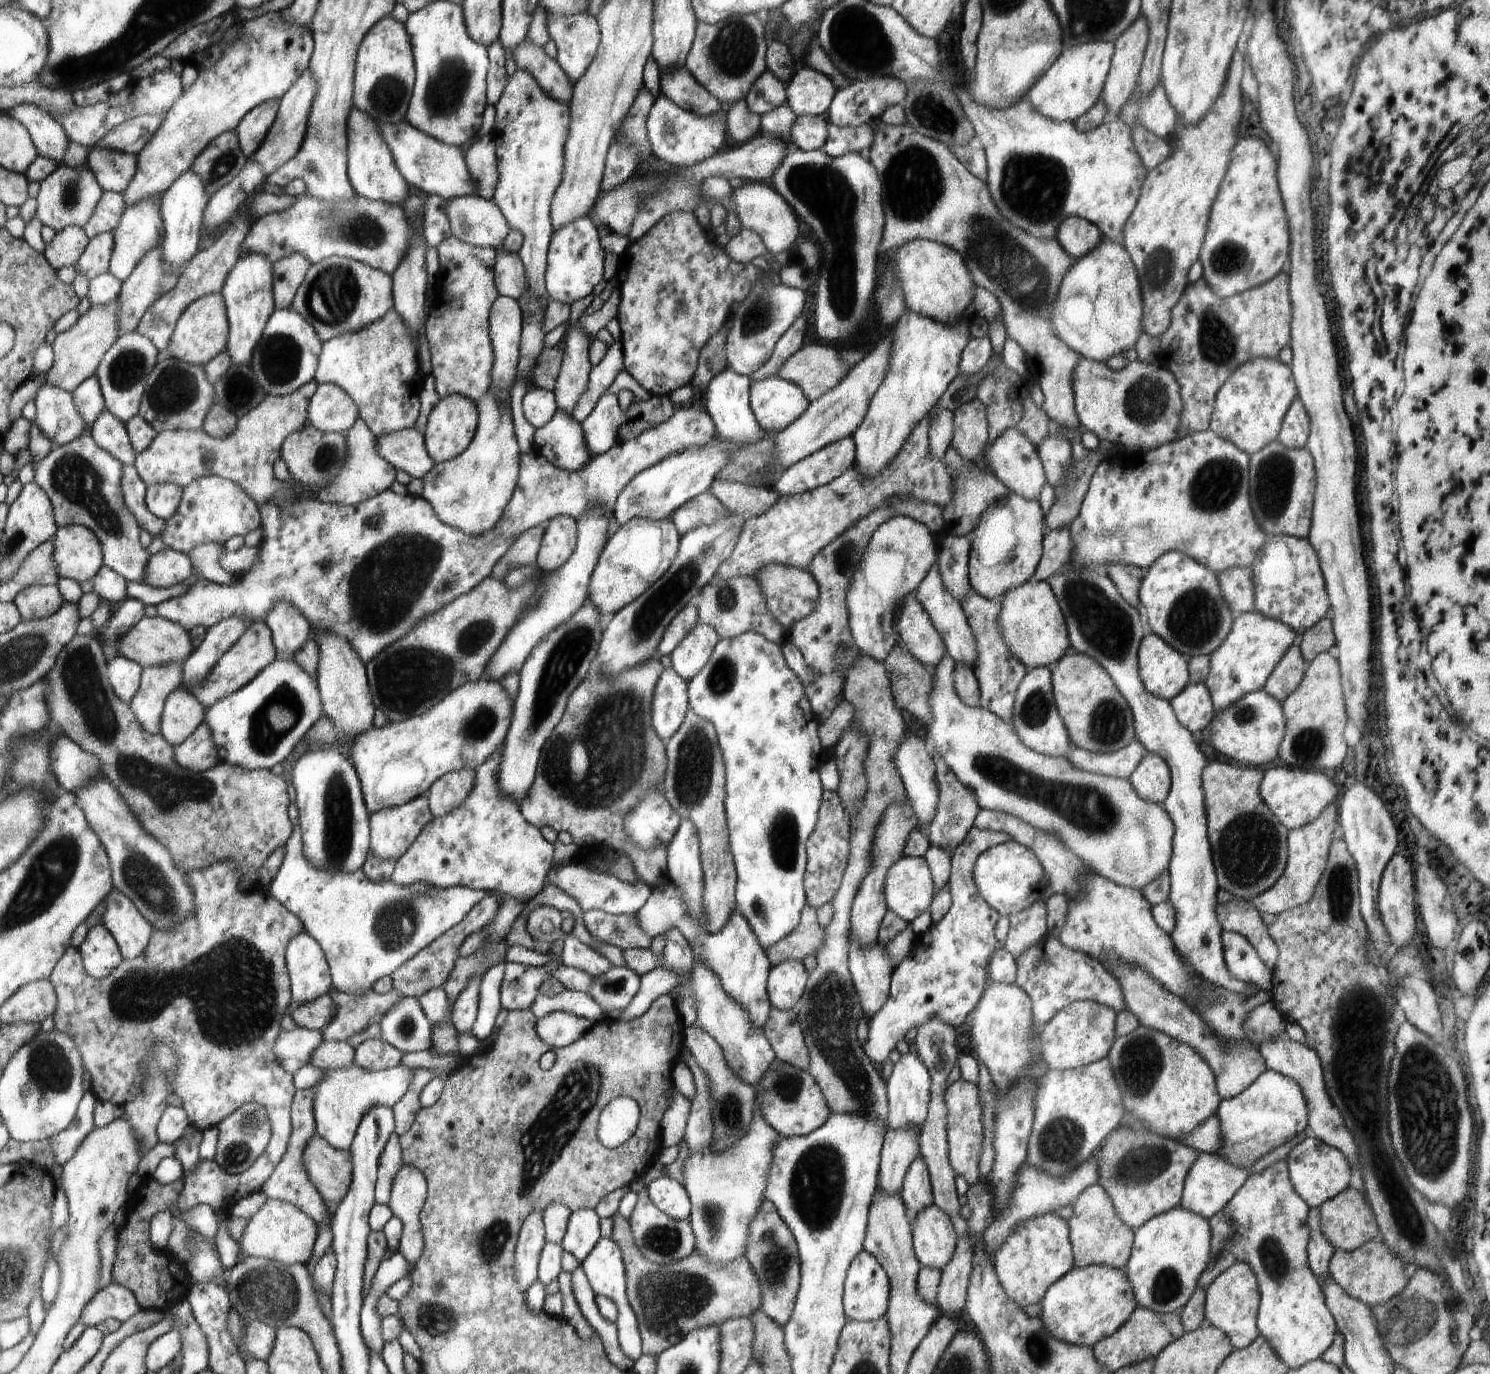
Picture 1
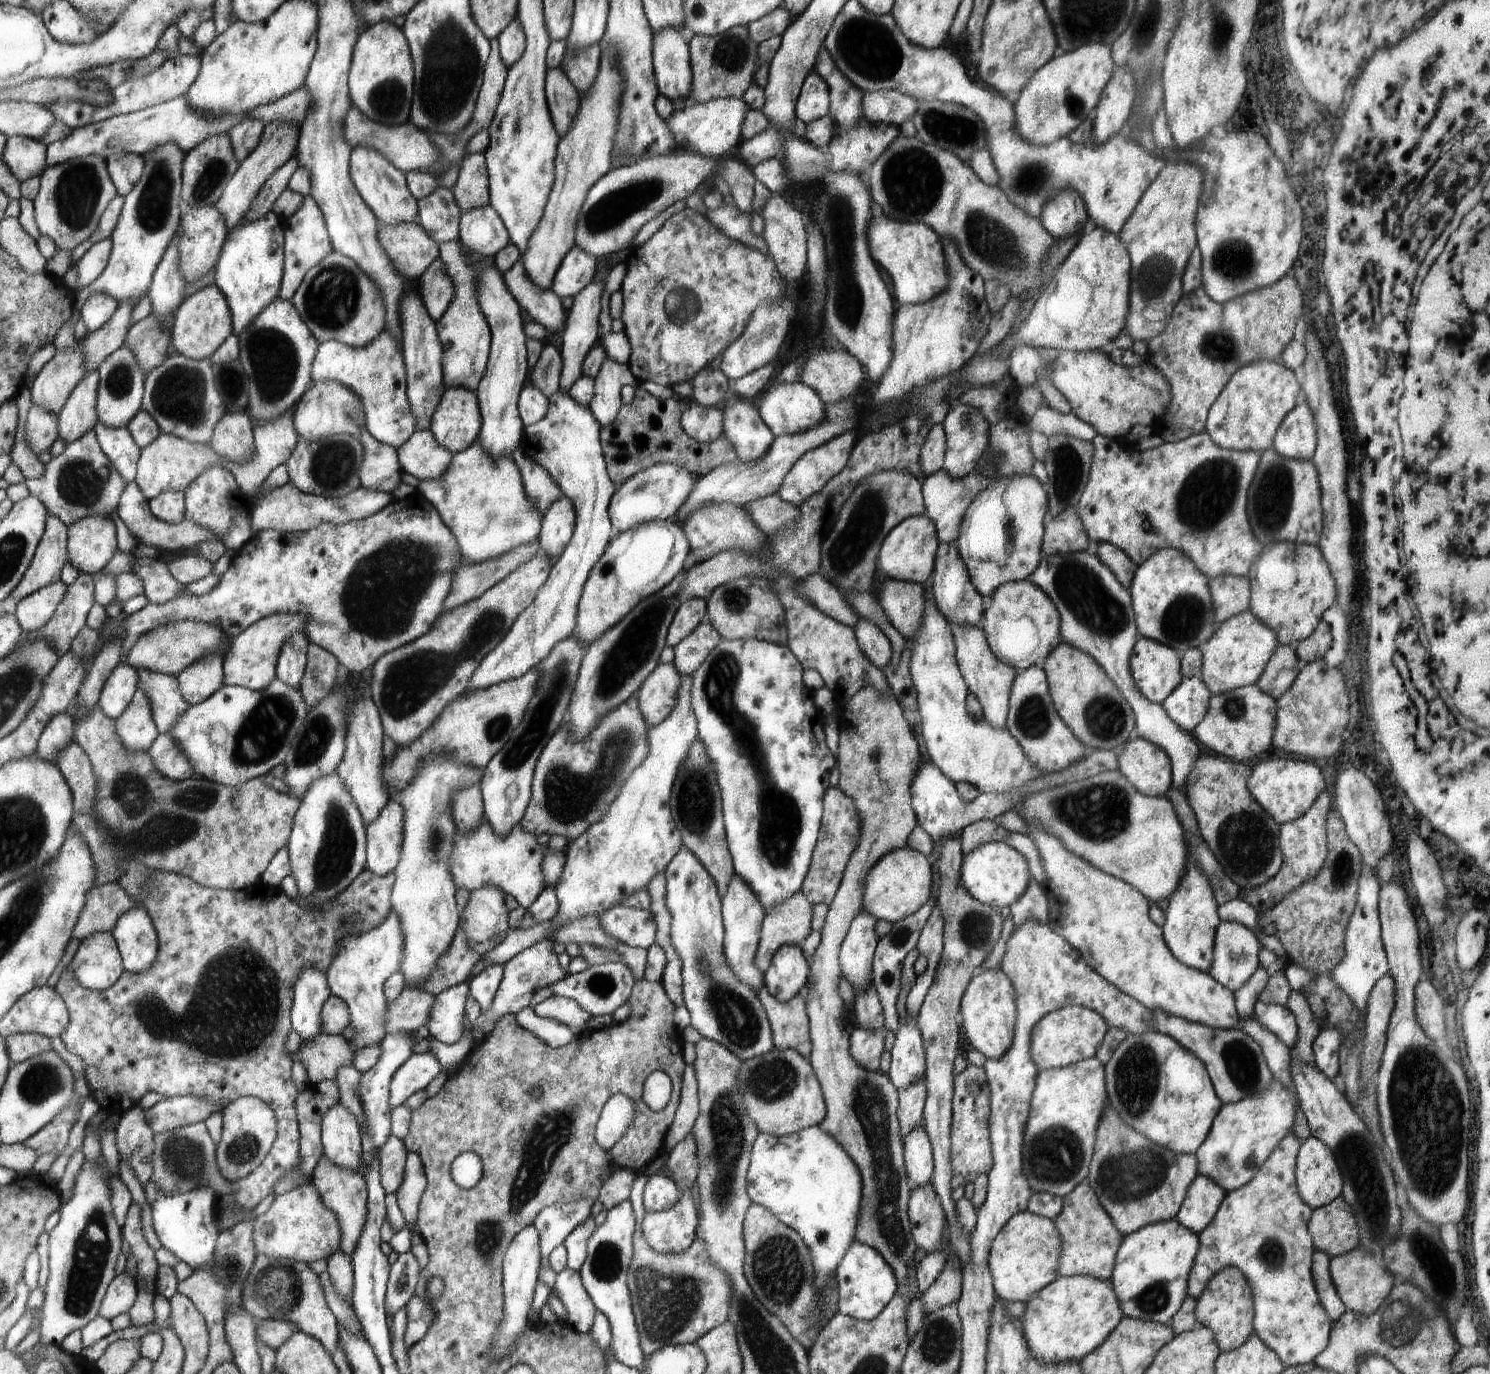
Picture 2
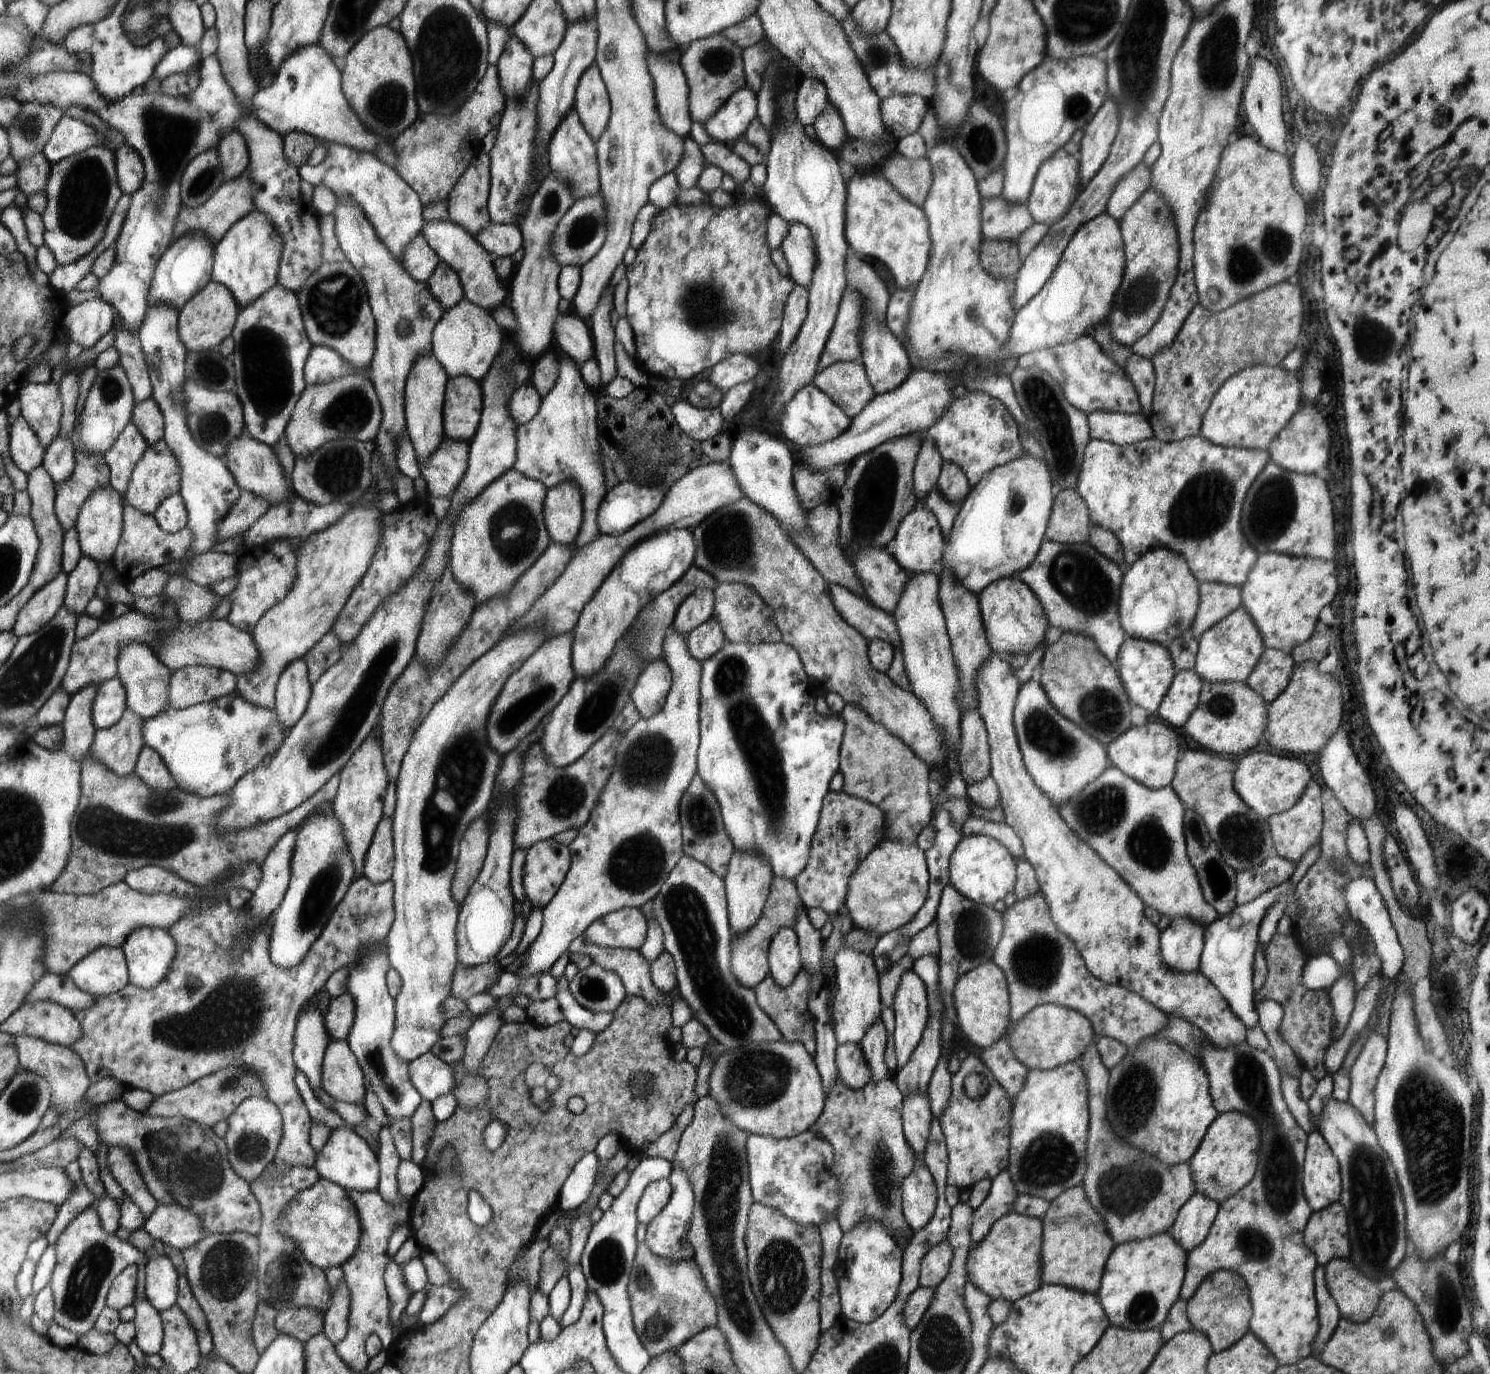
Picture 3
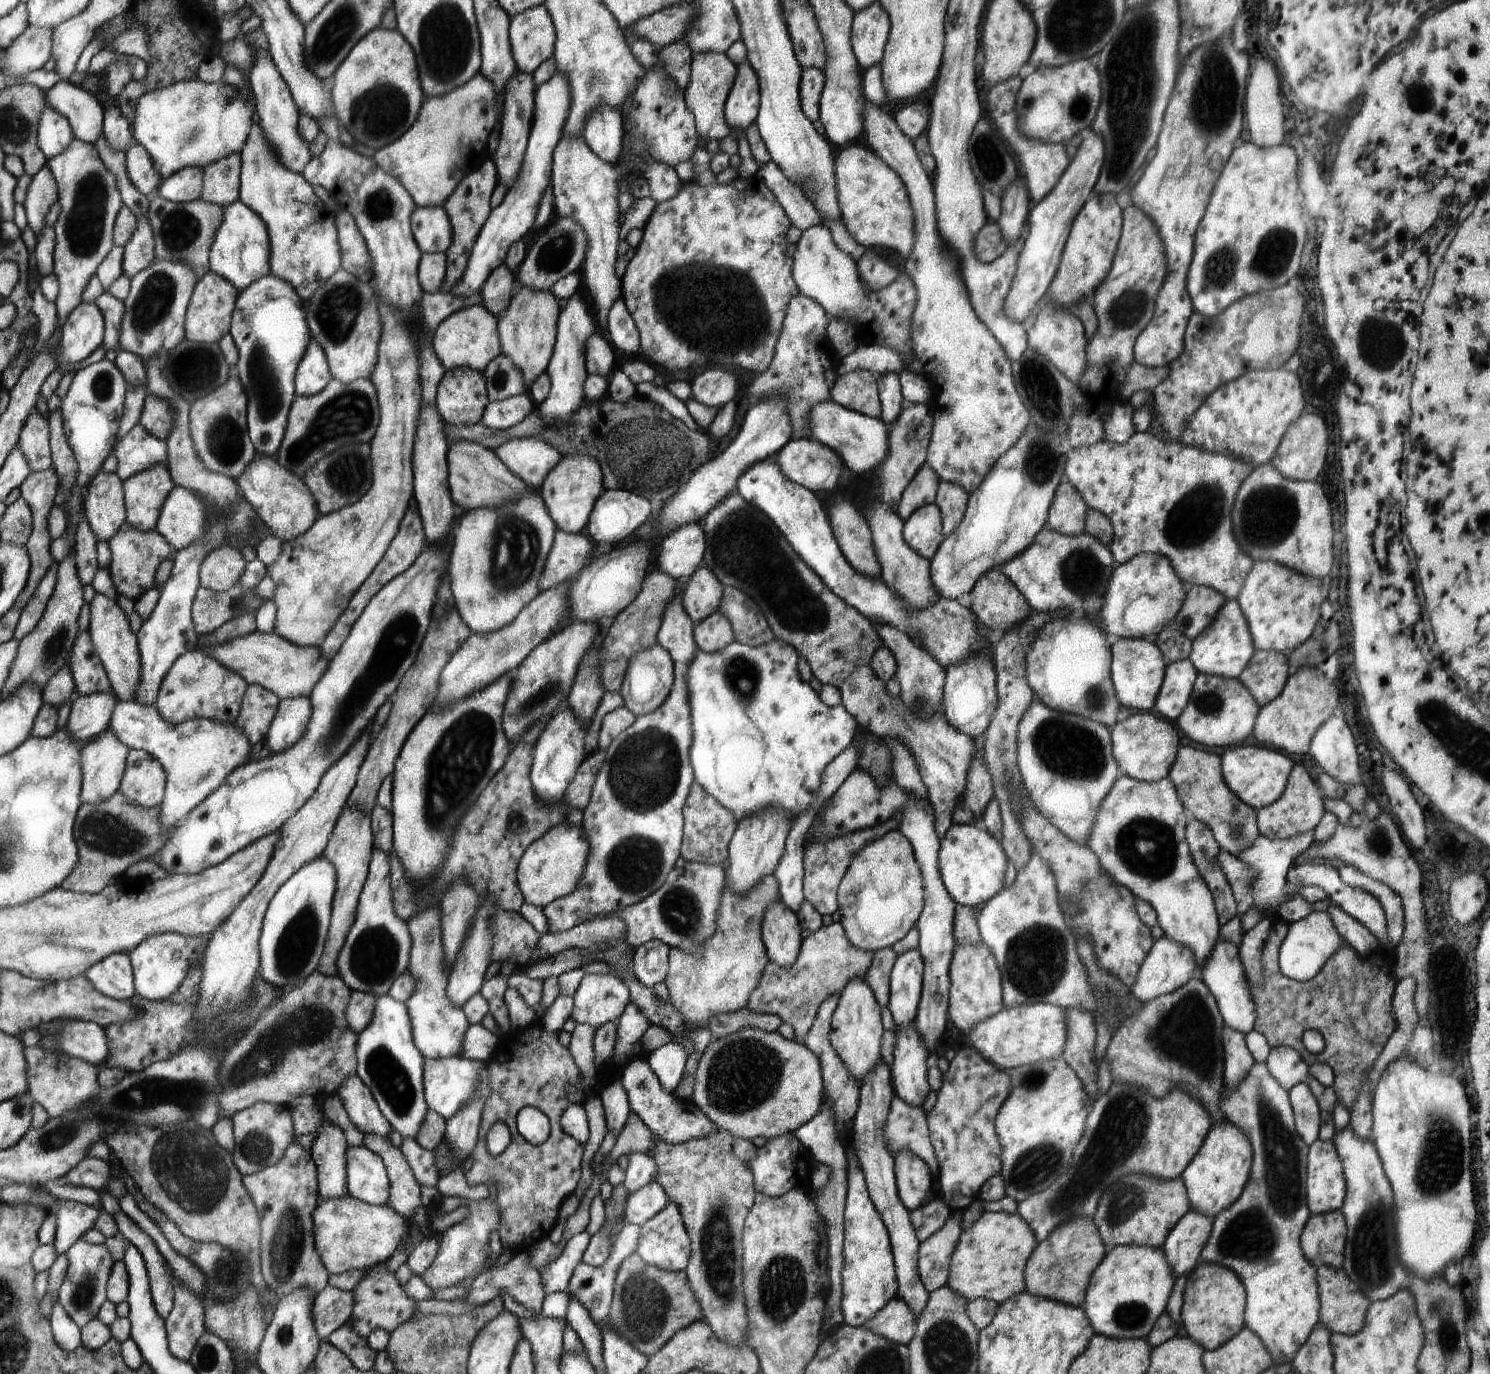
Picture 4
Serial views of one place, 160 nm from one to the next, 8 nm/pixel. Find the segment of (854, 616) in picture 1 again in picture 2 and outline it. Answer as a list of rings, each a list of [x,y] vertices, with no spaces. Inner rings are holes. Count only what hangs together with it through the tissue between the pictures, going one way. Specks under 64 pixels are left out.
[[[925,515],[912,516],[902,520],[884,538],[878,552],[877,568],[888,578],[917,583],[922,587],[932,580],[937,550],[940,546],[934,522]],[[859,616],[854,630],[858,645],[867,660],[870,660],[870,663],[878,669],[886,668],[890,663],[893,651],[884,632],[864,616]]]

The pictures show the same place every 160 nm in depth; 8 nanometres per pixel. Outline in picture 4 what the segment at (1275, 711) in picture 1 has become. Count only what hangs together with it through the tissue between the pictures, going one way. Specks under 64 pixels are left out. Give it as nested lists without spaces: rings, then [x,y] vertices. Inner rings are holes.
[[[1198,673],[1188,704],[1174,724],[1184,730],[1184,734],[1204,746],[1235,747],[1242,745],[1253,733],[1255,720],[1261,708],[1243,686],[1240,679],[1229,679],[1218,675]]]

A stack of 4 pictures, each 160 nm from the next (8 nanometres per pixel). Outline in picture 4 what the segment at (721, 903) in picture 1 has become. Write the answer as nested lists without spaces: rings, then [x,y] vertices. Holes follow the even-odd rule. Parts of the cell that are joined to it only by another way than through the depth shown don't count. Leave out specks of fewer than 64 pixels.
[[[696,781],[694,792],[689,792],[690,804],[686,805],[686,844],[681,844],[681,858],[709,865],[720,865],[729,858],[729,844],[737,832],[734,813],[722,805],[715,797],[701,787]]]

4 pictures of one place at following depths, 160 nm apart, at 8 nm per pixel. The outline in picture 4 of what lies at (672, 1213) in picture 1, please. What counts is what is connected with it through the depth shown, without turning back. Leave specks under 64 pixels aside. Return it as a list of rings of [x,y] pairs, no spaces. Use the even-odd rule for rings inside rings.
[[[654,1181],[629,1196],[625,1206],[627,1224],[642,1226],[668,1206],[670,1200],[665,1188]]]

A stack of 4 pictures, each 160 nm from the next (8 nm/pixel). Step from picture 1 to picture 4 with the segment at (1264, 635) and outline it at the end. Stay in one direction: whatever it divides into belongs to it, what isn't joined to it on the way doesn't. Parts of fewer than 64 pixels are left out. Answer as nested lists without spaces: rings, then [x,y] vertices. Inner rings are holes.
[[[1227,599],[1217,614],[1214,615],[1210,624],[1191,641],[1189,659],[1198,673],[1238,679],[1240,673],[1246,668],[1250,658],[1252,658],[1255,649],[1240,603],[1234,599]]]

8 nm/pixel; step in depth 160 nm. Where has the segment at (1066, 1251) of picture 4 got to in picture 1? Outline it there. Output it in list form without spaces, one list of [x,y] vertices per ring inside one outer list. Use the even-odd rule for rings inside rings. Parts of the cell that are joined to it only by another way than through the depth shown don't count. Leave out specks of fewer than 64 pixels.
[[[1098,1183],[1089,1186],[1073,1202],[1071,1209],[1073,1214],[1067,1223],[1075,1258],[1074,1268],[1106,1265],[1123,1269],[1130,1258],[1135,1236],[1133,1230],[1118,1218],[1107,1192]]]

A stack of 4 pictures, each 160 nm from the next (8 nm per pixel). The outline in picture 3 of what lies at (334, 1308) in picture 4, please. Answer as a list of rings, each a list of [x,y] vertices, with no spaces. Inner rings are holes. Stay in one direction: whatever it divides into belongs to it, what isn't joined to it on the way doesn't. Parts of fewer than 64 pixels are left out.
[[[306,1307],[283,1310],[277,1314],[274,1326],[280,1335],[305,1342],[322,1331],[323,1318],[317,1311]]]

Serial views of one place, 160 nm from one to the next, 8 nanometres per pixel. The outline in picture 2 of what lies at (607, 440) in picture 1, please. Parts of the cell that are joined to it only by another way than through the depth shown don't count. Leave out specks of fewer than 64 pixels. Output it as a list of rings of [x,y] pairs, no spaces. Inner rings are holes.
[[[604,358],[602,368],[594,378],[594,398],[589,408],[601,424],[601,428],[609,428],[614,423],[624,402],[621,401],[621,392],[626,386],[636,387],[640,382],[630,372],[627,364],[608,358]]]

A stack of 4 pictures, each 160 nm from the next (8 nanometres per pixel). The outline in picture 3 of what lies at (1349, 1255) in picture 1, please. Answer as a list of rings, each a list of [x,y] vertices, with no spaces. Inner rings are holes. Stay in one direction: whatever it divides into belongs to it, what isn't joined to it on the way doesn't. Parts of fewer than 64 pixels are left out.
[[[1330,1259],[1325,1281],[1342,1318],[1361,1323],[1374,1314],[1382,1296],[1379,1282],[1368,1278],[1350,1259]]]

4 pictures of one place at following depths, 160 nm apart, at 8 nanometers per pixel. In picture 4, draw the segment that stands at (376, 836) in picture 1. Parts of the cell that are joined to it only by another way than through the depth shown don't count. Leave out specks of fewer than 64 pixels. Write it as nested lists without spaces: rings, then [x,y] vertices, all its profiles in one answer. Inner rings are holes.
[[[378,848],[373,852],[373,860],[369,864],[368,882],[365,883],[360,902],[357,904],[357,918],[352,924],[352,930],[346,936],[340,958],[337,960],[337,974],[352,990],[375,997],[388,993],[393,980],[410,968],[412,936],[408,922],[402,920],[394,910],[391,884],[391,854]]]

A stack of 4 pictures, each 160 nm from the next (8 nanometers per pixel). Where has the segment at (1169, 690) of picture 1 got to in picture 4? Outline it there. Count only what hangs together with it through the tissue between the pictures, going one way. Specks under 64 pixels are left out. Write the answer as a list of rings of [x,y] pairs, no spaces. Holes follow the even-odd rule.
[[[1120,638],[1111,645],[1111,679],[1118,700],[1137,711],[1151,711],[1161,689],[1167,663],[1154,642],[1142,638]]]

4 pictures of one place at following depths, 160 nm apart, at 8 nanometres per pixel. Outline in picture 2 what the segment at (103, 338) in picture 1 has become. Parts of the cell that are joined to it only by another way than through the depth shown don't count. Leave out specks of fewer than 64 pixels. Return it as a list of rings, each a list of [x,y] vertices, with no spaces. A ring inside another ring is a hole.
[[[78,341],[76,348],[57,350],[54,358],[38,372],[30,391],[32,404],[40,404],[59,416],[74,388],[86,376],[82,341]]]

